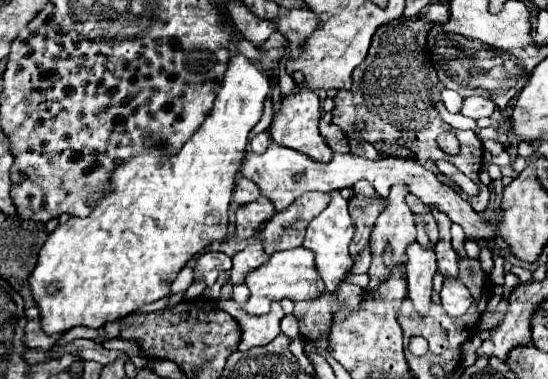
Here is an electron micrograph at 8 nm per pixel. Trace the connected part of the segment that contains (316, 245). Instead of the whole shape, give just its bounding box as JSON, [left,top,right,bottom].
[302,191,355,293]

